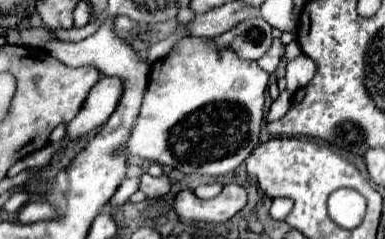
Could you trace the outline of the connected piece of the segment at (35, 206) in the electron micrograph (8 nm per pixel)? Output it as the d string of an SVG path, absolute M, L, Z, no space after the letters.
M36 199L36 201L30 201L26 207L22 207L18 211L18 219L20 223L34 223L34 221L42 221L42 219L50 219L54 217L54 207Z

